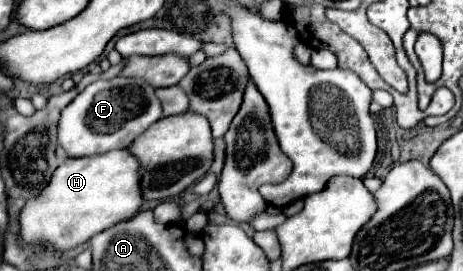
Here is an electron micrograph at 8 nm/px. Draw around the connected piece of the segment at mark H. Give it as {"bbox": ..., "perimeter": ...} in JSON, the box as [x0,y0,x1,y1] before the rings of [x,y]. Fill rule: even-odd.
{"bbox":[19,149,143,253],"perimeter":[[[125,149],[95,157],[67,159],[55,169],[47,189],[43,189],[39,197],[31,197],[19,211],[19,243],[23,247],[51,245],[61,253],[83,245],[107,227],[133,217],[143,205],[137,171],[139,163]]]}

